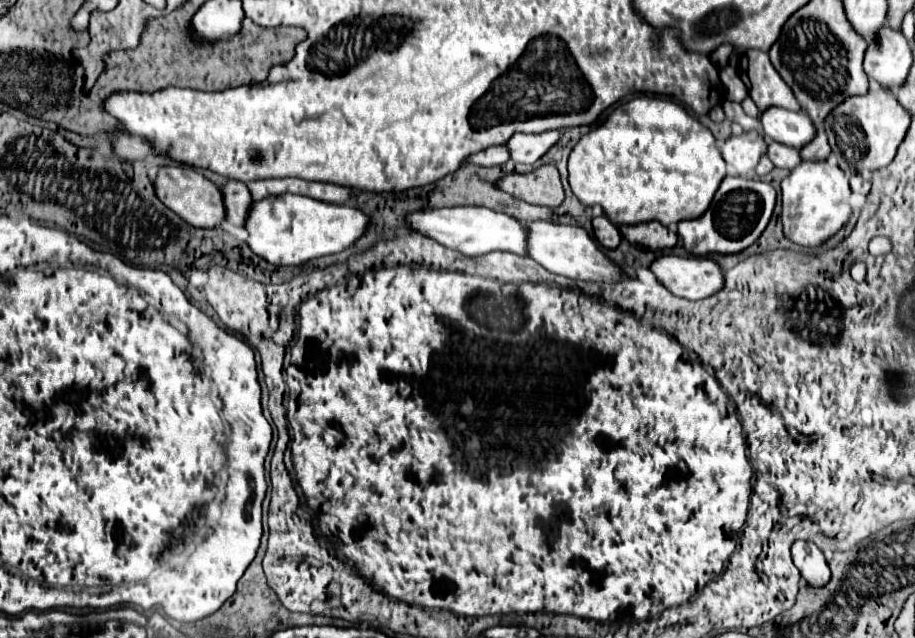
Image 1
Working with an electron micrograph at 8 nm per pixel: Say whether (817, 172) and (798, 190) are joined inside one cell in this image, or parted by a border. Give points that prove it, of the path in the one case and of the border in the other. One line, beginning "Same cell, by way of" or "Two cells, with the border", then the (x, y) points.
Same cell, by way of (803, 178)

